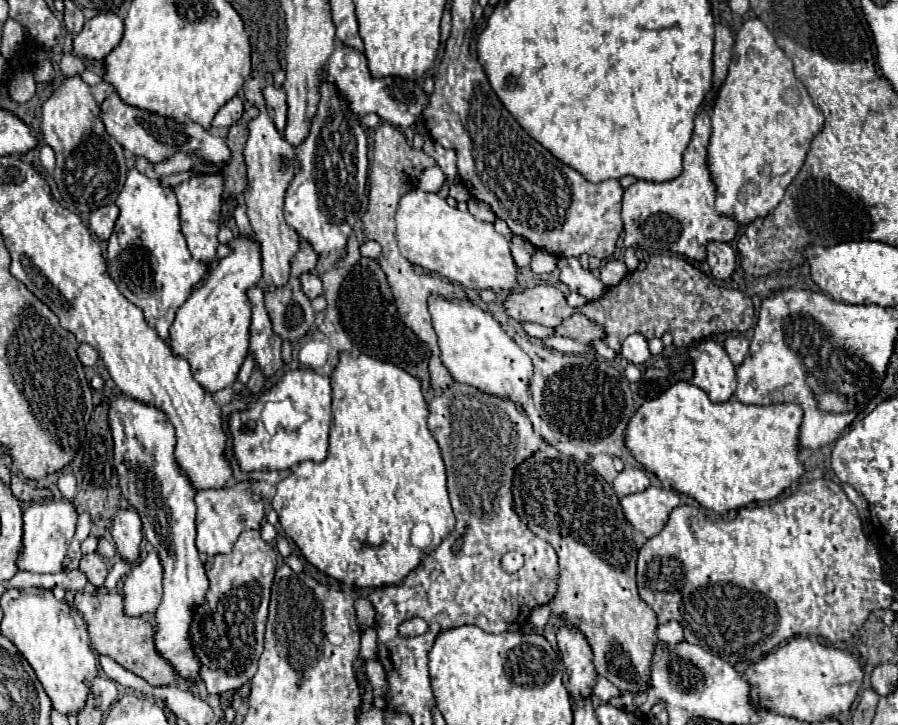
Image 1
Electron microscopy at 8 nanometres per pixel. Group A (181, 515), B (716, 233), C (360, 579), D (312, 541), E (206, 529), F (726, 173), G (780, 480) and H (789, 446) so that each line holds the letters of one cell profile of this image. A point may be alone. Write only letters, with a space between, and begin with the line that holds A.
A
B
C D
E
F
G H

